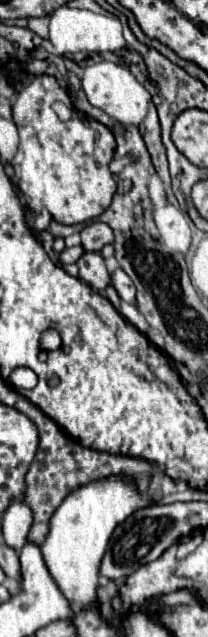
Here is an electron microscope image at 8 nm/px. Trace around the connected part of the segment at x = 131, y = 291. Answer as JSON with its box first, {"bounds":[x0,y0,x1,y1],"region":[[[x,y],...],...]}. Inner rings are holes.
{"bounds":[112,269,136,303],"region":[[[116,269],[114,273],[112,273],[112,285],[114,285],[114,289],[118,291],[118,295],[120,295],[120,299],[124,299],[126,303],[136,303],[136,289],[134,289],[134,283],[132,283],[132,279],[122,271],[122,269]]]}

